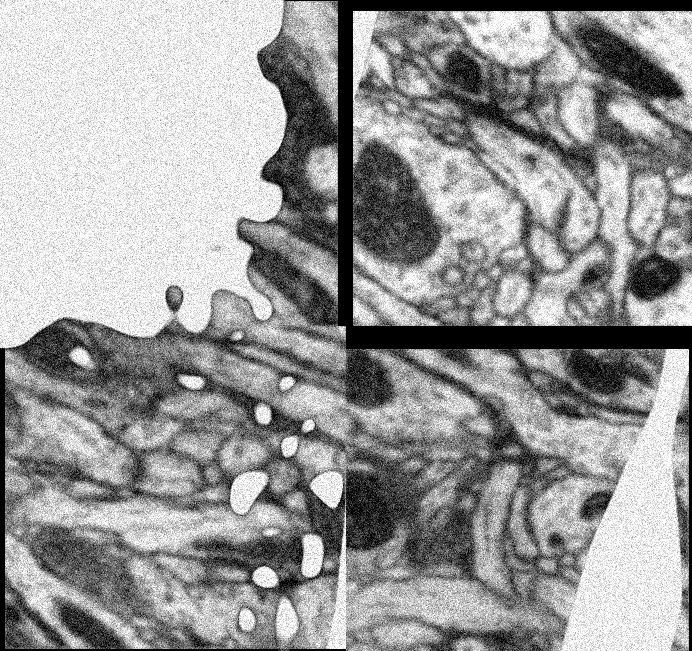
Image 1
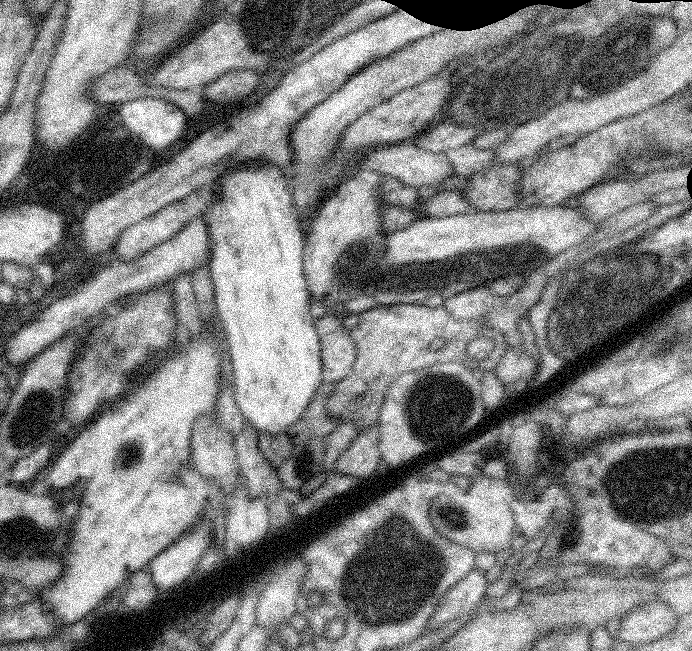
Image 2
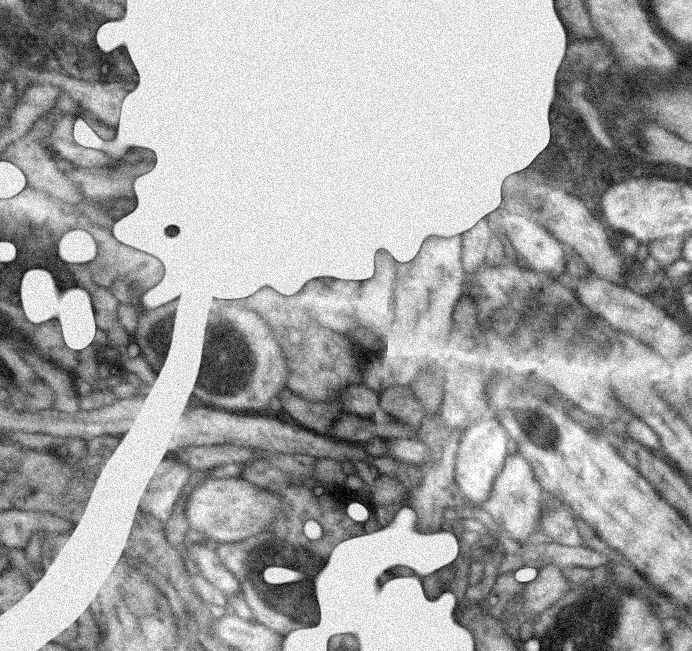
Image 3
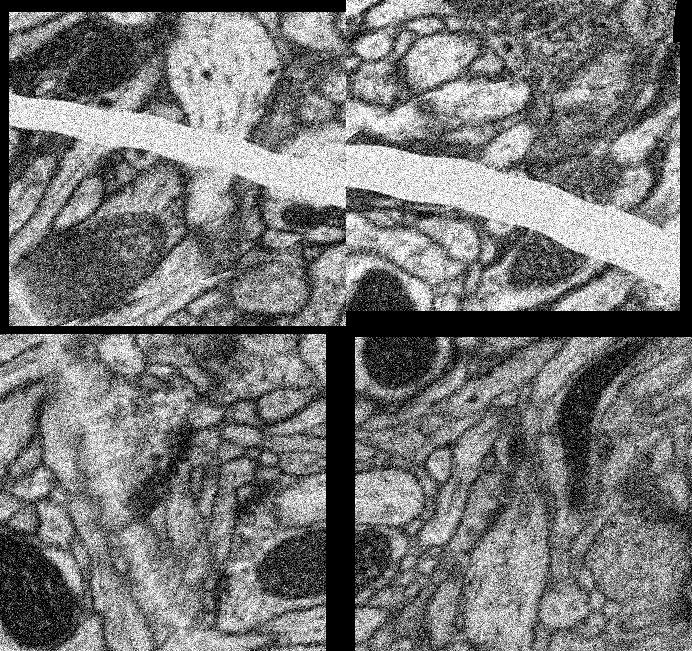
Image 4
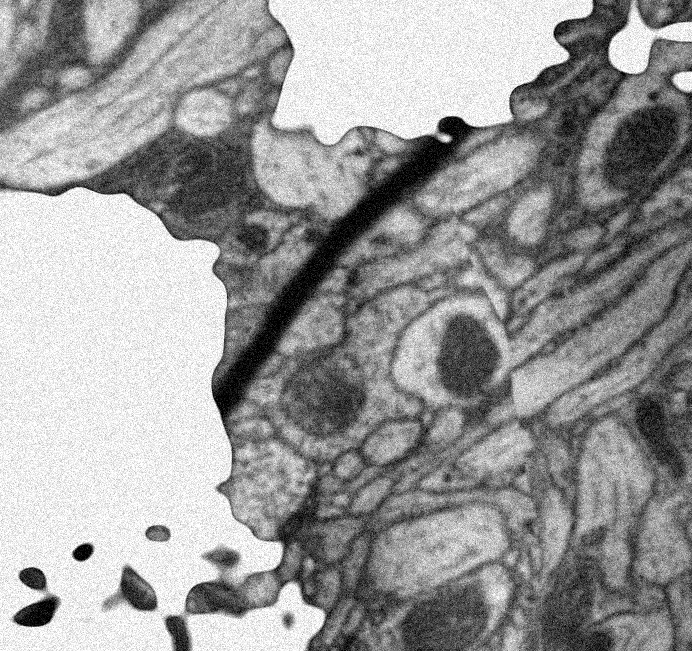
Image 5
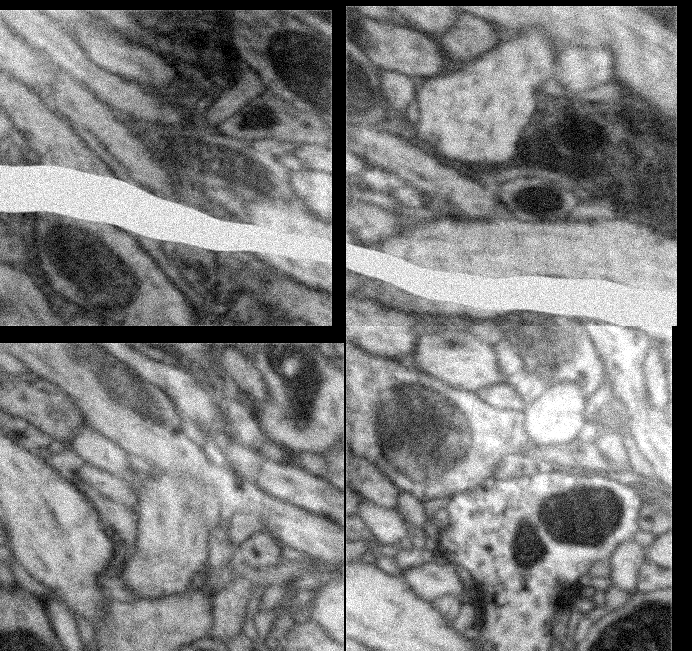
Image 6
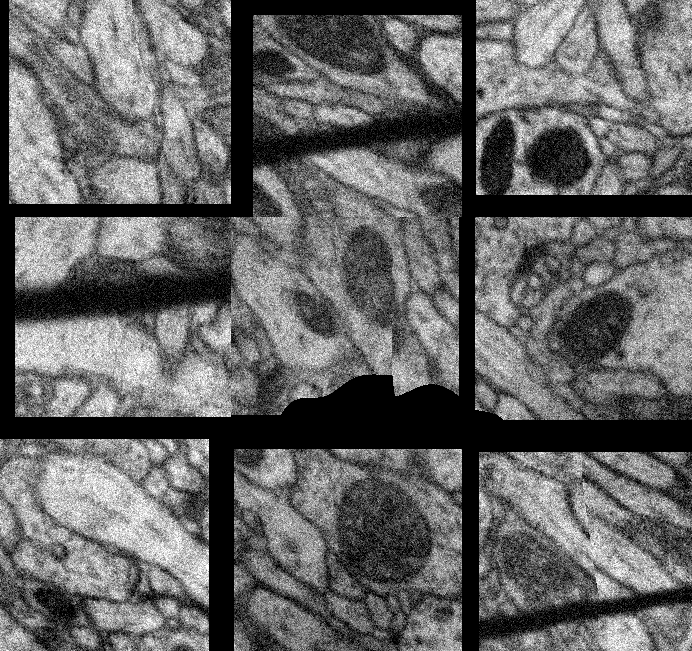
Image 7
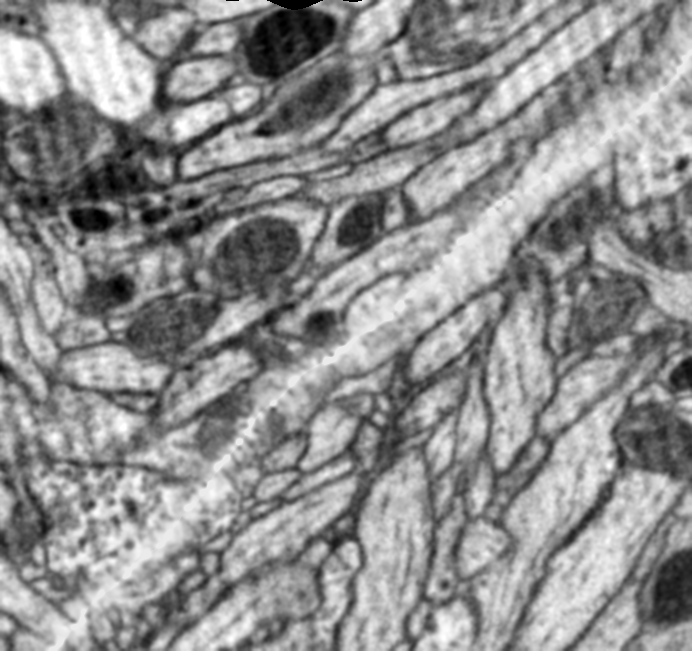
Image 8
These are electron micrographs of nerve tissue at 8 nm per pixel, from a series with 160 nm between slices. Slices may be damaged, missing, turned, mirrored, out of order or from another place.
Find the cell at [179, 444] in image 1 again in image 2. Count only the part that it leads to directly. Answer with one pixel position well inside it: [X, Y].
[466, 161]

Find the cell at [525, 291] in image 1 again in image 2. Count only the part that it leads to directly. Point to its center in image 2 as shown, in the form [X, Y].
[276, 606]

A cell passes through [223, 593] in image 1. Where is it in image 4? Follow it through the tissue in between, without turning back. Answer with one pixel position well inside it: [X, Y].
[246, 356]

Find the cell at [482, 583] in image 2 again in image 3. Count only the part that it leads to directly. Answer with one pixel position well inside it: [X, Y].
[209, 567]

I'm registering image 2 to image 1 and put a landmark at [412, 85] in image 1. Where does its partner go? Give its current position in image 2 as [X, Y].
[372, 453]

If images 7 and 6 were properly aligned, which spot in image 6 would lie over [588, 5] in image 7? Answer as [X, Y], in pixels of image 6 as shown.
[614, 375]

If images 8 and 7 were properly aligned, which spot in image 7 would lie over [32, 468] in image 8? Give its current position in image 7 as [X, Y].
[598, 103]

